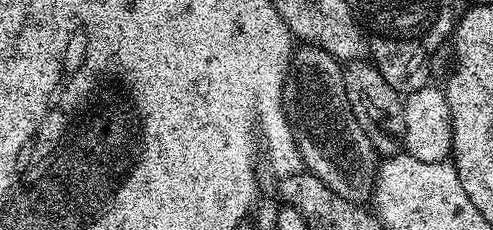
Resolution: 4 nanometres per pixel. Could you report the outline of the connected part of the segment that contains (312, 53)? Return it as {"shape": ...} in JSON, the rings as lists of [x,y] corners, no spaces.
{"shape":[[[305,43],[295,49],[288,81],[284,83],[284,112],[288,115],[288,124],[296,139],[303,167],[316,176],[334,194],[343,200],[364,202],[371,197],[376,183],[378,153],[376,147],[366,138],[362,126],[358,126],[358,118],[354,118],[354,110],[350,110],[350,102],[346,98],[346,82],[341,61],[335,60],[326,50],[315,44]]]}

